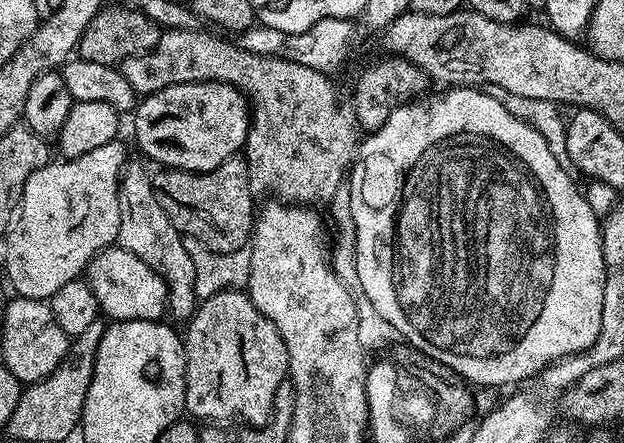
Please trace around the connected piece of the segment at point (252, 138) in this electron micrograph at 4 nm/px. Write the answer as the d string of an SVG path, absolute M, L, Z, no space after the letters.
M202 28L193 29L168 29L160 32L157 39L157 47L153 47L148 53L139 53L136 57L127 57L121 62L121 68L125 79L129 79L129 83L135 88L136 94L146 95L156 93L170 85L177 83L193 83L194 81L223 81L226 85L233 85L235 88L243 92L243 96L247 98L251 107L251 126L247 132L247 141L243 144L241 156L247 163L249 171L249 187L252 194L256 198L262 199L266 193L276 193L276 198L282 199L287 203L302 203L307 207L318 206L318 201L331 201L339 193L339 188L344 188L345 174L350 170L356 156L357 150L361 144L361 130L359 120L355 114L354 104L339 101L339 97L335 94L335 85L328 74L317 71L313 67L304 67L301 63L289 63L285 59L277 59L276 57L262 57L256 53L250 53L241 48L234 40L228 39L223 35L216 35L214 32L202 33Z

